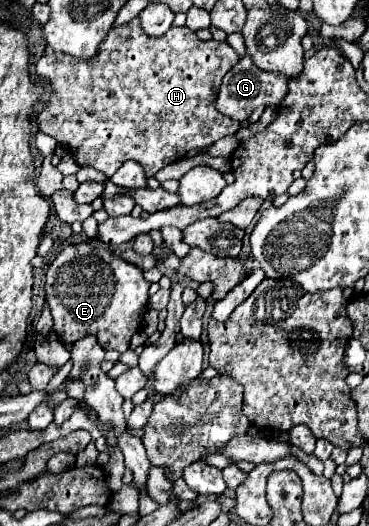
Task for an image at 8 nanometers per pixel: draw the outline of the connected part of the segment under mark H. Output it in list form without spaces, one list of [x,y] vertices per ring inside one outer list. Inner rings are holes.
[[[131,19],[127,25],[121,25],[121,27],[115,27],[107,33],[105,41],[101,43],[101,49],[97,53],[97,57],[91,57],[91,59],[85,59],[81,61],[79,57],[69,57],[69,55],[61,55],[61,53],[47,53],[43,55],[39,61],[37,61],[37,75],[41,75],[45,81],[47,81],[47,87],[49,87],[49,101],[47,101],[47,107],[35,117],[37,121],[37,127],[39,131],[51,135],[53,139],[57,139],[59,143],[63,143],[65,147],[69,147],[69,151],[73,153],[73,157],[77,159],[79,165],[89,165],[89,167],[95,167],[97,171],[103,171],[107,177],[113,177],[113,173],[129,159],[141,163],[143,171],[147,177],[153,177],[161,167],[177,161],[177,159],[183,159],[191,149],[201,149],[201,147],[207,147],[211,143],[215,143],[217,139],[225,137],[225,135],[233,135],[237,129],[239,129],[239,121],[233,121],[229,117],[225,117],[223,113],[219,113],[215,109],[215,99],[217,99],[217,89],[225,77],[225,73],[239,61],[237,53],[233,51],[233,47],[227,43],[227,41],[215,41],[215,39],[209,39],[209,41],[201,41],[197,39],[197,35],[189,29],[189,27],[171,27],[163,37],[147,37],[141,27],[139,27],[139,19]]]

